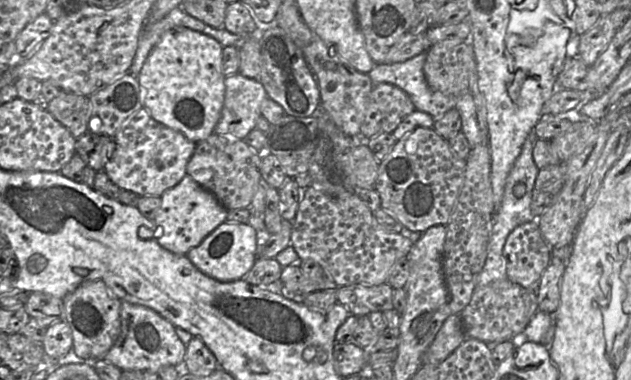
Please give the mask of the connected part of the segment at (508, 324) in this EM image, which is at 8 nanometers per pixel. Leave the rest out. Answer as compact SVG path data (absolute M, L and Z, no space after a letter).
M509 279L476 287L466 307L459 313L466 338L474 338L488 345L519 337L538 310L535 289L528 289Z

